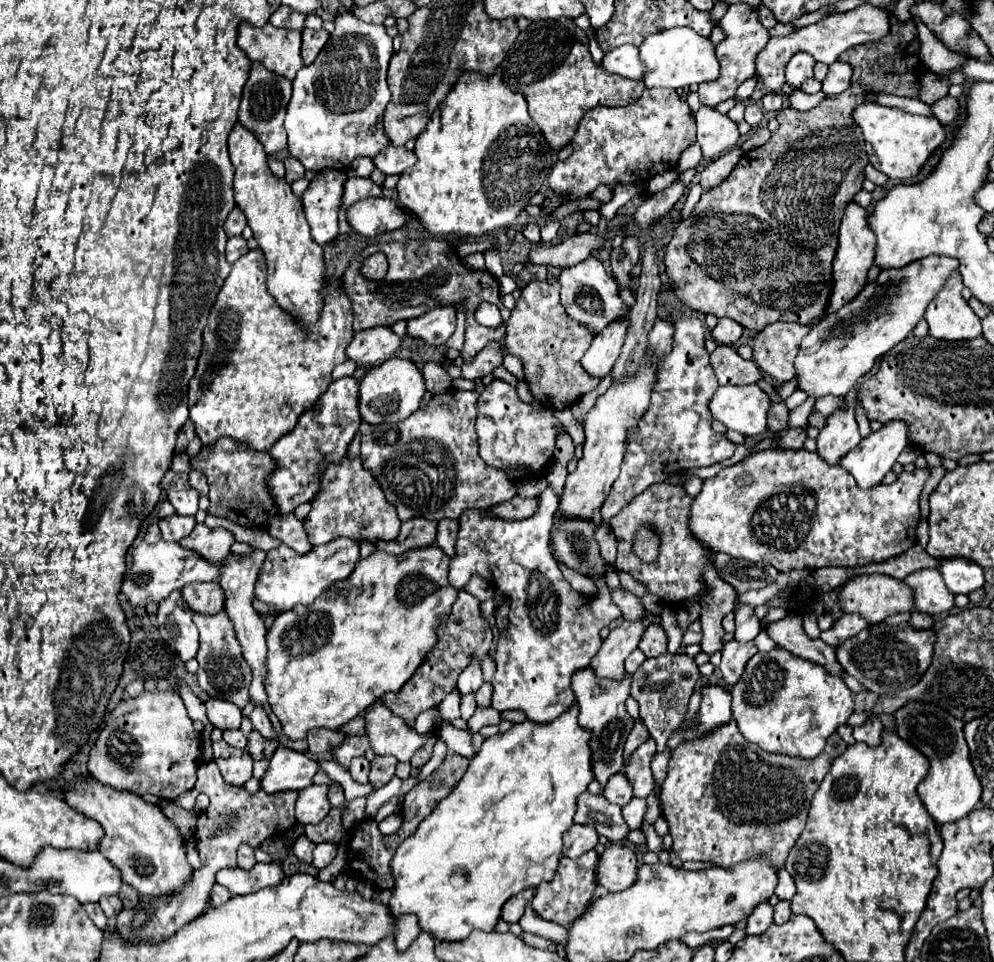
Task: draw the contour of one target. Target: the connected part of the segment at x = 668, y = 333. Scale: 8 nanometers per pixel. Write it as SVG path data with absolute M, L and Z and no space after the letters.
M669 316L657 318L649 336L647 336L647 350L641 358L637 370L633 374L623 376L623 380L613 382L613 386L597 398L595 406L587 412L583 428L585 428L585 446L583 446L583 460L579 460L577 470L567 476L565 490L559 502L559 512L567 518L591 518L593 510L599 508L613 482L619 476L619 468L623 456L627 452L629 432L637 430L637 422L643 418L643 412L649 408L649 398L653 392L653 384L657 382L657 360L667 356L673 346L673 320Z

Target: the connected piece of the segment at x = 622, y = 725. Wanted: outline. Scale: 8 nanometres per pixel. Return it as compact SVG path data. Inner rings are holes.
M593 668L577 670L571 678L571 688L579 702L579 724L593 732L593 738L589 744L593 748L593 774L595 774L595 780L599 780L603 786L609 780L609 776L623 770L623 744L635 720L625 710L625 700L629 698L629 690L631 690L631 674L625 672L621 682L615 682L615 696L601 696L599 682L601 680L593 672Z

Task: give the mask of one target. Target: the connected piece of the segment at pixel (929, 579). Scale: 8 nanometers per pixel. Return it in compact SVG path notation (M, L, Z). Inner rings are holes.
M917 570L904 579L905 584L913 590L915 610L925 614L941 614L953 608L953 594L945 588L939 572L932 570Z

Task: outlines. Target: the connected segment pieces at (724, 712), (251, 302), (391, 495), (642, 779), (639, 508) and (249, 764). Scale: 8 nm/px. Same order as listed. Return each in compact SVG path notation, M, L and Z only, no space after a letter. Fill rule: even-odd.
M707 686L701 690L703 694L703 702L701 702L701 708L699 708L699 730L693 732L693 734L687 734L685 738L687 740L693 740L695 736L703 734L703 732L709 732L725 722L729 722L731 718L731 696L729 692L725 692L723 688L717 688L717 686Z
M259 248L249 250L233 264L231 274L217 294L217 302L211 308L207 326L203 330L203 350L197 372L189 384L189 414L195 424L195 434L203 446L213 446L219 438L229 436L251 450L269 450L281 434L287 434L295 428L297 418L309 410L309 406L313 406L315 400L327 390L327 386L333 382L333 368L347 360L345 348L353 338L353 312L345 292L339 286L325 286L325 308L321 318L317 324L305 328L287 312L283 312L269 296L265 276L267 264L263 252Z
M447 390L445 394L437 394L429 400L429 404L421 406L409 418L397 424L379 424L367 428L361 438L361 458L365 468L373 472L379 486L383 488L387 500L397 508L397 516L401 520L409 518L427 518L427 520L443 520L457 518L469 506L491 508L495 504L507 502L517 496L513 480L505 476L505 472L497 472L489 468L479 456L479 444L475 434L475 416L477 416L477 390ZM427 442L433 442L435 450L427 448Z
M649 738L645 744L639 746L639 750L631 754L629 764L625 766L625 774L637 798L647 798L653 792L653 786L655 786L653 772L651 772L653 754L655 754L655 744L653 744L653 738Z
M661 482L659 486L653 484L639 496L635 496L619 514L609 520L609 526L617 538L617 560L615 568L631 574L637 582L645 584L645 588L661 598L667 604L681 604L687 598L695 596L701 590L699 576L703 574L703 566L707 562L703 546L695 540L689 530L689 510L693 498L685 492L683 486L671 486ZM649 528L655 530L659 536L659 556L653 562L643 562L633 552L633 540L637 530Z
M223 740L213 742L213 760L231 786L243 786L253 776L253 760L247 750L237 750Z

